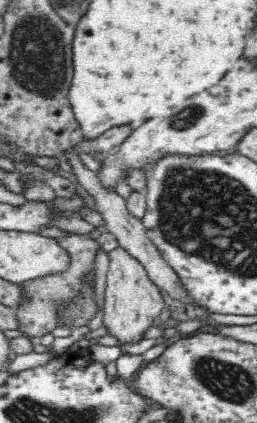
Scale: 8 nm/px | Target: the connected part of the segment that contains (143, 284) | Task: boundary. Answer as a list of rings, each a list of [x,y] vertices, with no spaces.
[[[118,246],[109,256],[108,273],[105,284],[105,301],[102,305],[101,325],[108,329],[120,345],[138,343],[144,339],[144,333],[154,325],[154,319],[160,315],[164,300],[160,289],[150,281],[144,267],[138,260]]]

